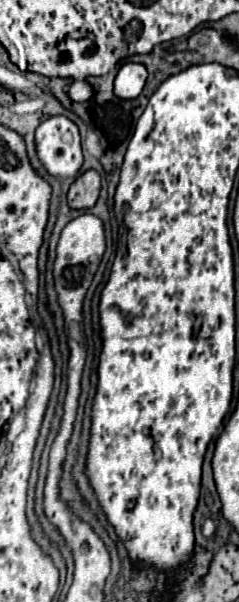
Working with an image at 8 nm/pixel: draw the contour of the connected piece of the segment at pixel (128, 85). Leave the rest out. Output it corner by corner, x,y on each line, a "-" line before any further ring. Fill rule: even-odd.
128,62
118,70
116,82
114,82
114,92
116,96
120,96
122,100
132,100
136,98
148,78
148,70
144,64
138,62

